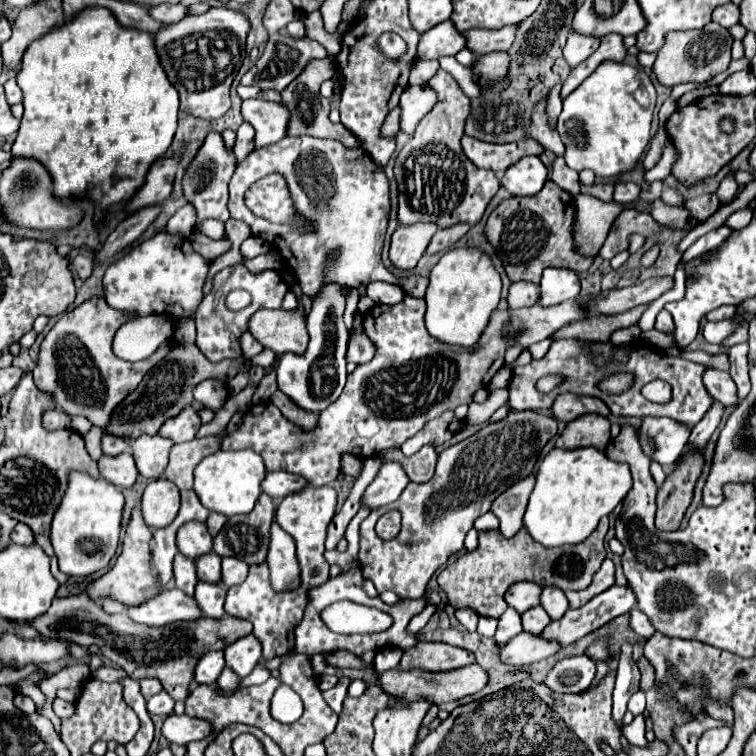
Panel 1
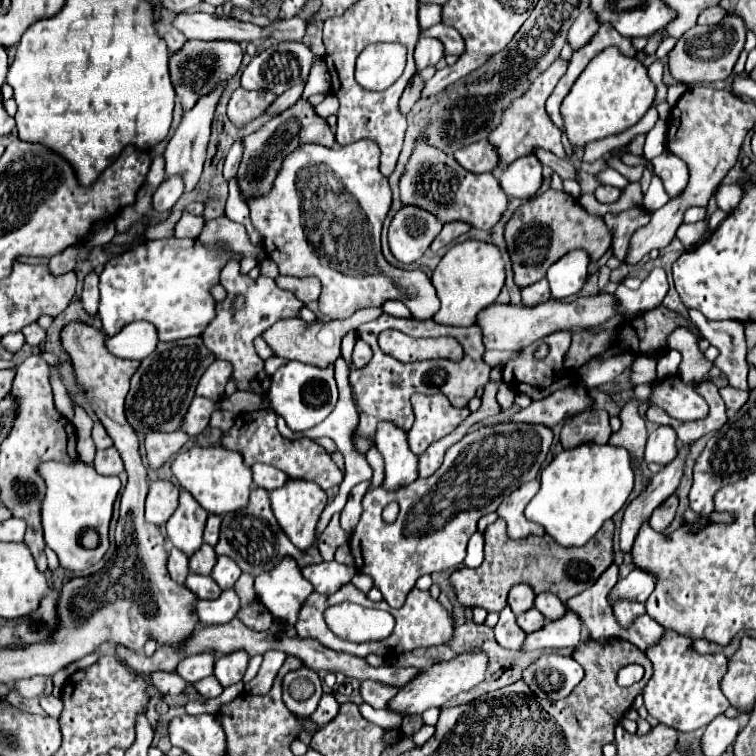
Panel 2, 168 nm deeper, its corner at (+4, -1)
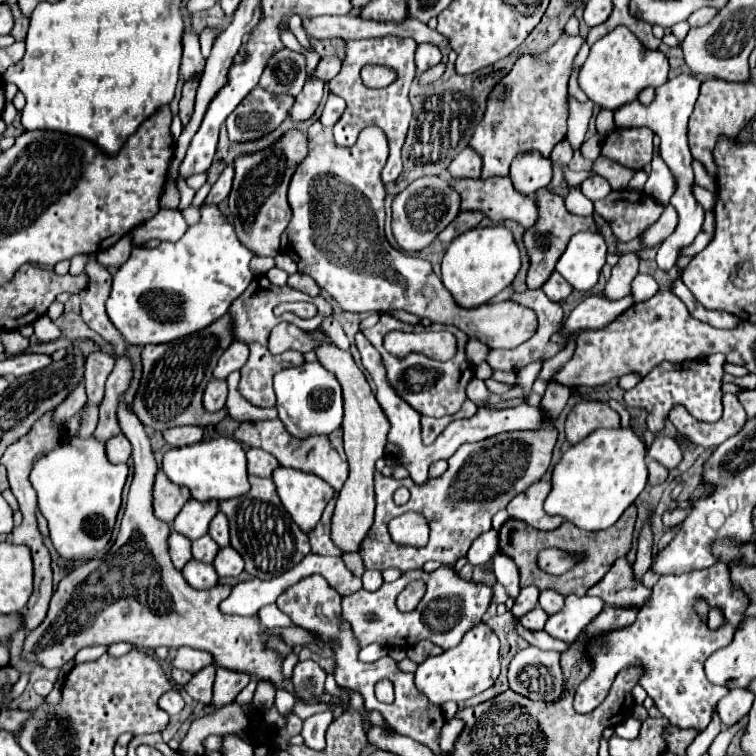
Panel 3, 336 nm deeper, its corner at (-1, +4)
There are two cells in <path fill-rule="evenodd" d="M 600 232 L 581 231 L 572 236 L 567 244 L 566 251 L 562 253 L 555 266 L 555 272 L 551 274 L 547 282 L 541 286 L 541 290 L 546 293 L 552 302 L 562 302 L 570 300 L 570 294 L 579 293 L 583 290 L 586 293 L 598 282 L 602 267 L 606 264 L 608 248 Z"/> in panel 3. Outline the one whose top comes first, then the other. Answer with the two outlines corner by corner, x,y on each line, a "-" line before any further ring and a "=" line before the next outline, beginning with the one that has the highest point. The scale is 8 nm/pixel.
581,231
572,236
555,266
575,289
586,293
598,282
602,267
606,264
608,248
600,232
=
559,272
551,274
547,282
541,286
541,290
546,293
549,300
557,303
564,300
570,300
570,294
576,294
576,291
572,285
565,278
563,278

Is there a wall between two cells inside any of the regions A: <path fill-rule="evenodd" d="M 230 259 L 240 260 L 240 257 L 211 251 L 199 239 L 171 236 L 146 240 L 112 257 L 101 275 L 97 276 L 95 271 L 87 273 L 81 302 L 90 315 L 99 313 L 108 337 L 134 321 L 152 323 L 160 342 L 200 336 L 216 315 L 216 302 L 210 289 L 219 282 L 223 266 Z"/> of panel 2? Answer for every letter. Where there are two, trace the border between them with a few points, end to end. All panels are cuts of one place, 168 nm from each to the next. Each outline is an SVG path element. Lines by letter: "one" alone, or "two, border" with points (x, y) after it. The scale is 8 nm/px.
A: two, border (99, 276), (97, 285), (99, 292), (98, 311)

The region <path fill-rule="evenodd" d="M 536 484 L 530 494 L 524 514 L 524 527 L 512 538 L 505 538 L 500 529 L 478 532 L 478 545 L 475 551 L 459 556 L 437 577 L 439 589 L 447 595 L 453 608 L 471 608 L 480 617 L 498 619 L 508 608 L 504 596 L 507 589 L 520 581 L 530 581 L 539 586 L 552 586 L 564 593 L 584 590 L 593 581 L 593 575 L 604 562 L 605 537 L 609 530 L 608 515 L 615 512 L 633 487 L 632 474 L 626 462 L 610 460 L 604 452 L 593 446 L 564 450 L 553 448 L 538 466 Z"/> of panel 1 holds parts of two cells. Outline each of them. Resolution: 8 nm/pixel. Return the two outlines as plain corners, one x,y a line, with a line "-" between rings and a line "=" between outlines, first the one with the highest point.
593,446
564,450
553,448
538,466
536,484
530,494
524,514
524,528
535,542
545,547
582,543
598,528
600,520
615,512
633,487
632,474
626,462
610,460
=
609,518
600,520
598,528
582,543
557,547
545,547
533,540
524,527
512,538
505,538
500,529
478,532
478,545
475,551
459,556
437,577
439,589
447,595
453,608
471,608
480,617
498,619
508,608
504,596
507,589
520,581
530,581
539,586
552,586
564,593
584,590
593,581
593,575
604,562
605,537
609,530

